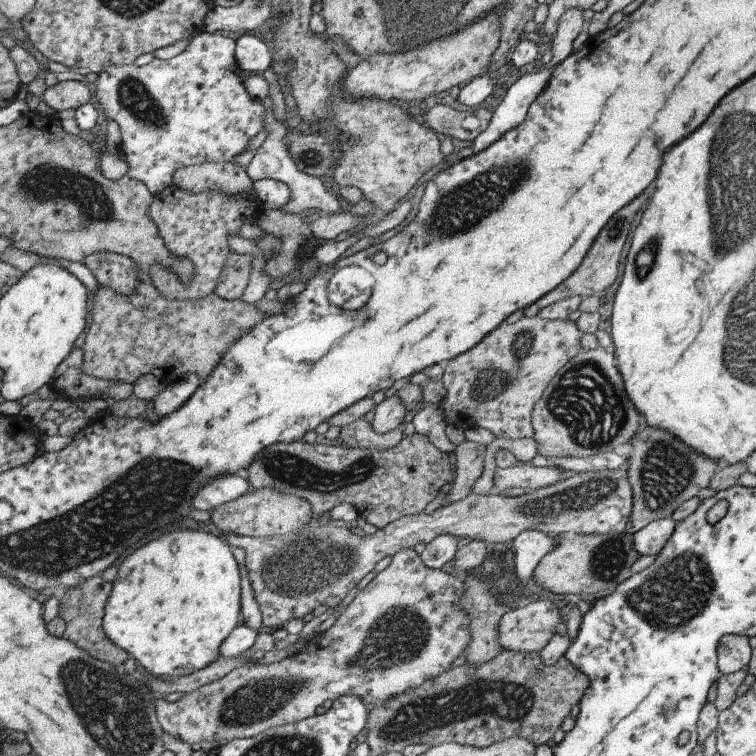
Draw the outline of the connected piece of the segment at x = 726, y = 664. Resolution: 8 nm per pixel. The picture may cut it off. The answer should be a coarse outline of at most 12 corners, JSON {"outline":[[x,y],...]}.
{"outline":[[721,637],[716,648],[719,675],[745,669],[747,637]]}

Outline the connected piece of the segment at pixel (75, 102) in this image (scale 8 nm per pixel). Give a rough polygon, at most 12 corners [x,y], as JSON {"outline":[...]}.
{"outline":[[57,81],[42,100],[55,111],[90,102],[84,81]]}

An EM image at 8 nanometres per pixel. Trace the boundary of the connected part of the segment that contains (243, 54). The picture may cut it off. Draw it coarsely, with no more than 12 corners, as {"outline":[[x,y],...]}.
{"outline":[[257,34],[234,40],[240,71],[260,73],[272,54]]}

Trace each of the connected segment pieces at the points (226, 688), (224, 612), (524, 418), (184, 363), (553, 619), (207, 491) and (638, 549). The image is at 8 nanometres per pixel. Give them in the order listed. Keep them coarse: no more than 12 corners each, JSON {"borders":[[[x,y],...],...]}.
{"borders":[[[398,550],[328,635],[155,700],[191,745],[366,711],[470,641],[461,578]],[[171,530],[117,568],[102,631],[175,680],[240,624],[225,540]],[[573,321],[499,324],[445,364],[445,422],[531,437],[581,349]],[[97,284],[83,375],[204,381],[267,314]],[[549,601],[505,611],[496,641],[510,653],[538,653],[559,623]],[[237,474],[207,482],[191,506],[211,510],[249,491]],[[665,517],[630,535],[639,556],[662,549],[675,523]]]}

